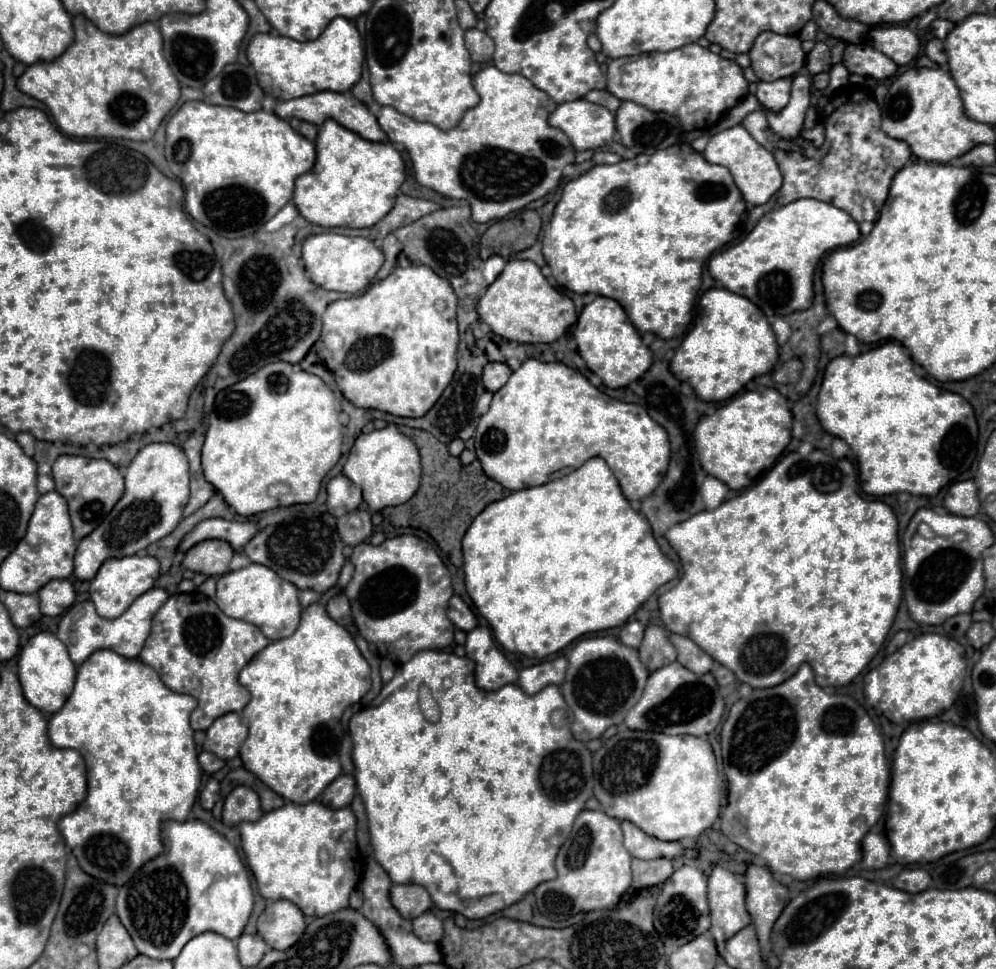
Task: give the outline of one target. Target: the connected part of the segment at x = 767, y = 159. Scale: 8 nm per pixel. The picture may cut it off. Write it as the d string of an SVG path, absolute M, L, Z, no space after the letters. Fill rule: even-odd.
M730 127L726 131L720 131L710 137L706 149L704 149L704 159L714 165L724 165L730 169L736 187L742 191L744 199L750 205L764 205L770 201L770 197L782 187L782 173L774 161L774 155L764 149L760 143L754 141L754 137L742 127Z

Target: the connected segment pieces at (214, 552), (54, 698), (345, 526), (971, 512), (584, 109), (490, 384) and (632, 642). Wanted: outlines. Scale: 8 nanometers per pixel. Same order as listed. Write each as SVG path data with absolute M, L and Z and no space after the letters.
M202 541L186 551L184 567L208 577L222 577L228 573L228 565L234 551L226 541Z
M44 631L34 635L24 645L18 661L18 679L22 683L22 691L28 703L46 715L52 715L60 711L60 705L64 705L68 693L72 693L72 681L76 679L76 665L68 657L68 649L64 649L64 643L56 635Z
M360 509L346 513L344 517L338 519L338 533L340 533L340 539L352 547L366 541L372 535L370 515Z
M958 481L952 483L944 497L944 507L962 517L974 517L980 511L980 499L978 499L978 487L974 481Z
M586 99L558 105L556 111L550 115L548 123L562 129L570 137L576 151L608 145L616 135L614 113Z
M488 363L484 367L484 375L482 375L482 381L484 381L484 387L492 393L500 391L504 387L504 383L508 381L508 377L512 375L510 367L506 363Z
M628 621L628 623L622 627L618 639L620 639L624 645L628 645L628 647L638 649L640 643L642 643L642 637L644 637L644 629L646 629L646 627L644 627L640 621Z

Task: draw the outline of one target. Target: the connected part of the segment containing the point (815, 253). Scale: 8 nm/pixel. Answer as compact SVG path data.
M798 199L780 209L766 213L744 241L716 253L708 263L708 271L712 279L722 283L722 287L726 287L728 291L748 297L754 305L758 305L766 313L766 317L772 315L784 317L794 311L808 309L812 305L812 297L814 297L812 275L820 259L828 251L836 247L846 247L858 239L860 239L858 223L846 211L818 199Z

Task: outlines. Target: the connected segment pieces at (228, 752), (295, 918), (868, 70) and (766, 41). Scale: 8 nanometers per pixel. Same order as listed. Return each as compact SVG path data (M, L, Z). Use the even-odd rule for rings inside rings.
M226 713L218 717L206 731L204 749L222 759L232 759L238 755L240 745L246 741L246 737L248 737L248 727L242 723L240 715Z
M290 901L268 903L264 913L258 917L258 935L272 949L290 949L304 935L306 921L304 913Z
M848 45L844 53L844 65L850 73L874 77L878 81L890 79L898 73L898 65L870 45Z
M760 33L750 49L752 69L758 81L776 81L796 75L806 61L802 43L798 37L786 37L776 33Z

